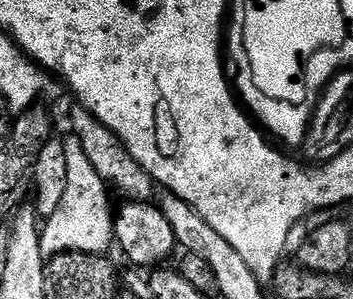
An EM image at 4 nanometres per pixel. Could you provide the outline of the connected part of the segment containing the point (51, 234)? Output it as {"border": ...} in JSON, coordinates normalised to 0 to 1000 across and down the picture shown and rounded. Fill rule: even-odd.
{"border":[[[210,445],[178,465],[184,485],[184,538],[195,562],[195,605],[184,619],[184,659],[173,659],[173,686],[161,686],[161,712],[130,722],[110,776],[110,816],[125,870],[161,860],[187,839],[227,839],[255,853],[303,853],[326,813],[320,746],[320,692],[303,669],[309,629],[292,595],[252,552],[252,525],[241,525],[241,498],[229,498],[229,472]]]}

